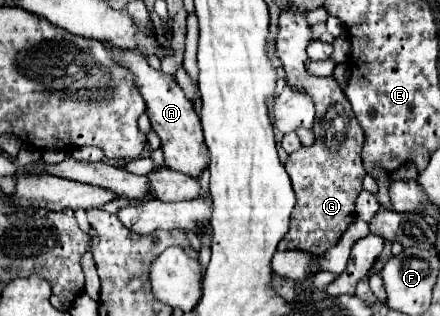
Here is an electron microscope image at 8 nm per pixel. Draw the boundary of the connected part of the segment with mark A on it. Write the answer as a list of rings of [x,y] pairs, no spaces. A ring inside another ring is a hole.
[[[108,42],[104,46],[110,50],[114,62],[134,76],[134,84],[138,86],[144,102],[146,102],[146,114],[150,118],[152,130],[160,136],[162,140],[162,152],[164,152],[164,164],[172,170],[186,172],[188,176],[200,176],[200,172],[208,166],[210,158],[206,152],[204,136],[202,136],[202,126],[200,126],[200,116],[196,114],[192,102],[186,98],[184,90],[176,84],[176,80],[162,70],[154,70],[146,56],[140,50],[120,50]]]

